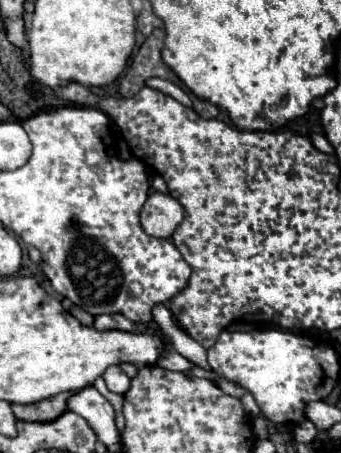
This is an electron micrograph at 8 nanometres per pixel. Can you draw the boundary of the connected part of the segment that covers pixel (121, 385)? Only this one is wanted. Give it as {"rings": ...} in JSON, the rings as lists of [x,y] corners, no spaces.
{"rings":[[[109,366],[103,374],[105,382],[107,382],[107,388],[111,392],[117,392],[117,394],[125,394],[129,390],[129,376],[119,368],[119,366]]]}

